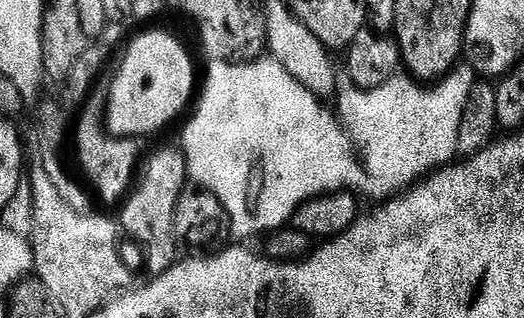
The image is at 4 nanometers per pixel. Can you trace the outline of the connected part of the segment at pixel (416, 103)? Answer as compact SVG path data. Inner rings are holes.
M261 57L251 63L212 61L207 65L208 80L205 83L203 80L196 112L184 127L182 150L189 180L218 197L228 214L231 234L236 234L240 241L281 230L303 203L319 195L349 190L361 196L369 195L375 201L387 201L409 190L429 173L449 166L458 155L458 129L466 101L478 82L478 72L464 61L435 85L425 85L412 77L394 77L386 85L369 91L345 86L345 91L343 88L338 95L340 111L344 114L345 129L360 142L364 172L352 156L352 143L339 121L320 104L323 102L314 92L290 77L277 59Z

